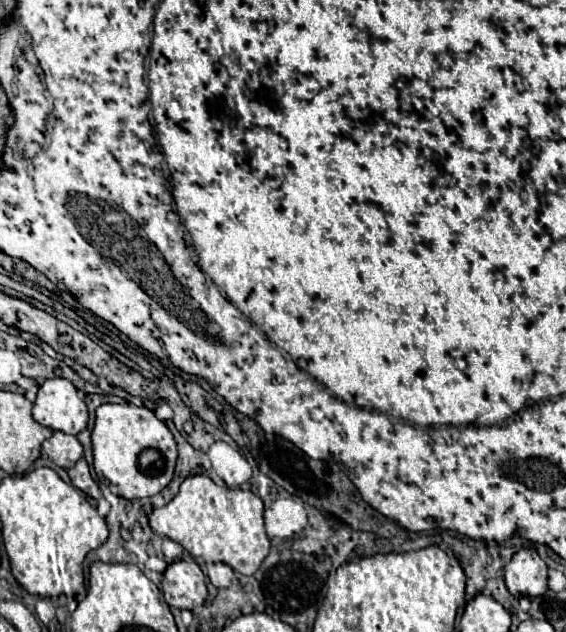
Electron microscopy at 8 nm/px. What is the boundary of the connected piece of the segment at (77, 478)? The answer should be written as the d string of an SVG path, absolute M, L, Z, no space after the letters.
M80 458L80 460L76 462L76 466L68 470L68 476L70 476L72 484L74 484L78 490L82 490L84 494L92 496L94 500L100 500L100 498L102 498L102 492L100 492L98 484L92 480L90 468L88 468L88 464L86 464L84 458Z

